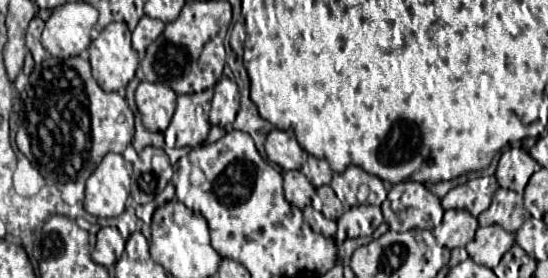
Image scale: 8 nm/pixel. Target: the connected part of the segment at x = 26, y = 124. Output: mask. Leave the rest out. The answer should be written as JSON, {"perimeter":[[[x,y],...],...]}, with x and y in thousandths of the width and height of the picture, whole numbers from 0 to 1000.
{"perimeter":[[[151,198],[108,212],[89,205],[53,270],[53,299],[38,335],[35,392],[35,464],[31,464],[31,529],[57,579],[57,594],[78,629],[89,665],[122,665],[137,651],[159,651],[162,629],[177,608],[181,579],[199,550],[224,550],[239,514],[246,478],[243,399],[235,392],[228,349],[217,335],[192,335],[177,291],[166,277],[162,212]]]}

